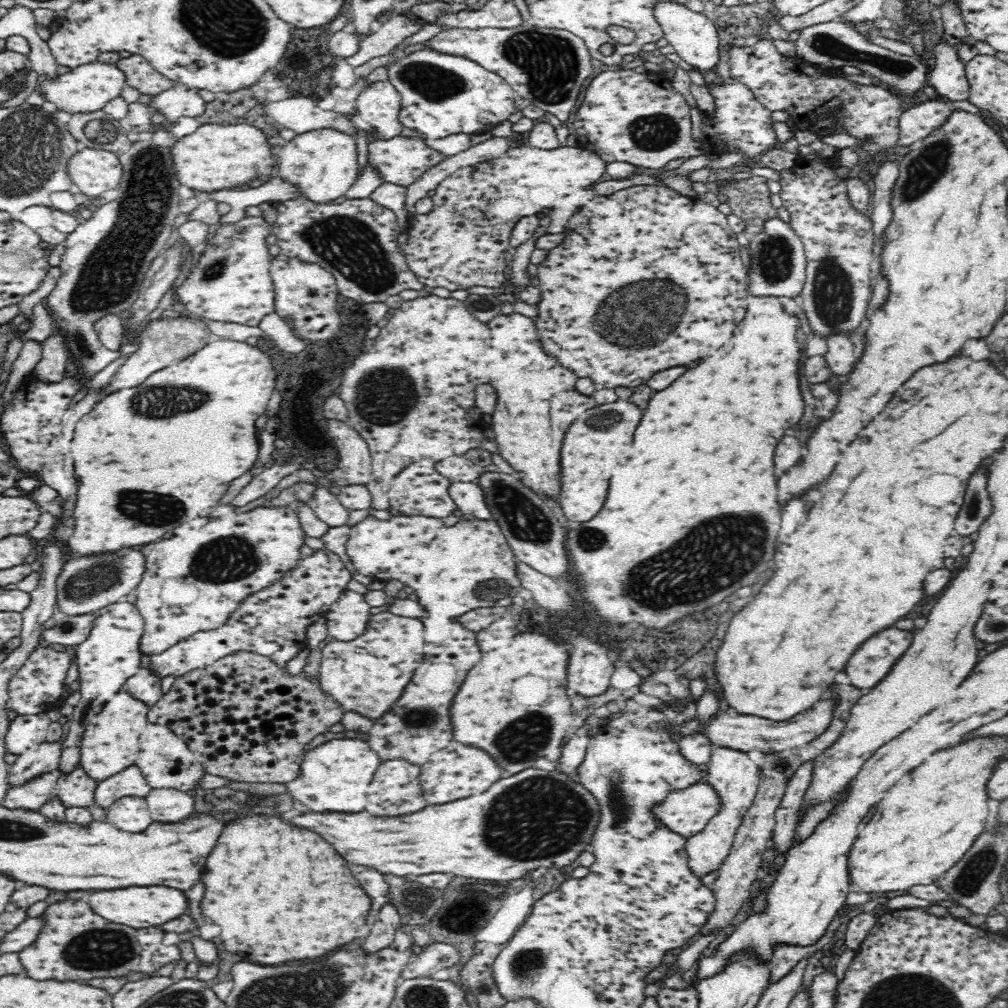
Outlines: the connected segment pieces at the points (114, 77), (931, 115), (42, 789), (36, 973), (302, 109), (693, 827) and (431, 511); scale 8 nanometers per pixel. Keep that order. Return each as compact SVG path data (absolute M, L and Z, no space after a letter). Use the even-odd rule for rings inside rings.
M94 60L88 64L74 67L71 71L60 75L57 79L45 80L37 84L41 95L56 106L56 112L88 113L102 110L110 100L120 97L125 84L125 74L117 65L110 65Z
M937 97L918 102L899 116L898 145L912 146L940 128L954 110L949 100Z
M78 763L78 766L69 773L62 773L60 769L51 770L50 772L39 774L21 785L9 787L3 805L10 809L23 808L32 812L39 812L46 811L48 800L57 798L66 808L96 806L94 790L96 790L98 782L88 777L86 771L82 770L82 768Z
M56 902L44 915L38 938L18 953L25 974L38 980L72 980L84 982L91 978L127 976L130 972L151 974L169 962L178 962L178 945L162 943L160 928L128 928L98 916L84 902Z
M290 97L282 100L266 100L263 106L265 113L278 124L294 130L296 134L318 130L319 128L335 128L355 138L358 130L349 116L336 111L326 111L317 106L310 97Z
M702 781L684 790L669 792L652 811L658 822L688 839L706 828L708 821L718 814L720 806L714 787Z
M421 460L406 466L394 476L391 487L387 492L391 508L402 512L406 516L425 516L446 518L457 509L456 503L449 495L451 480L435 469L431 460Z

